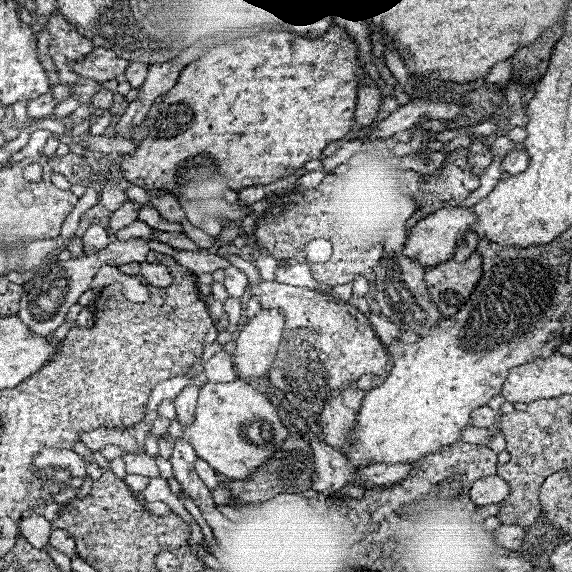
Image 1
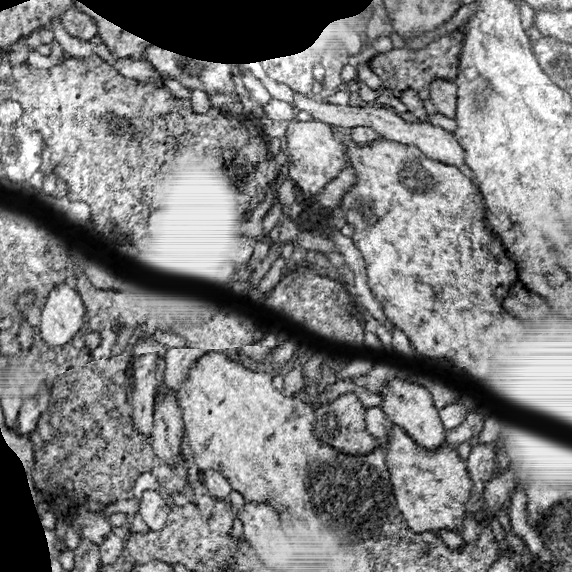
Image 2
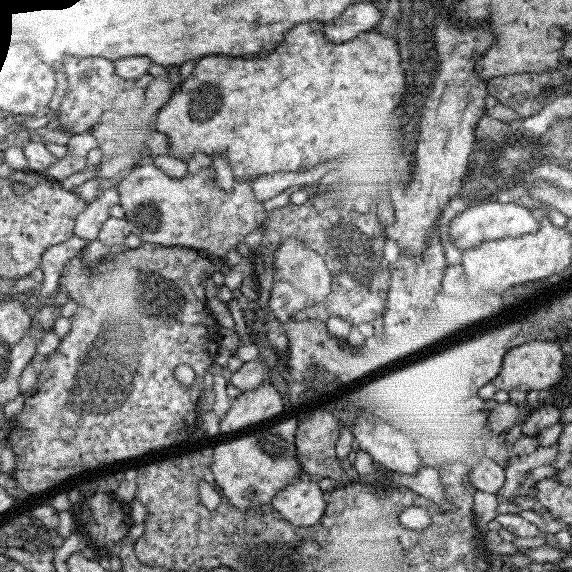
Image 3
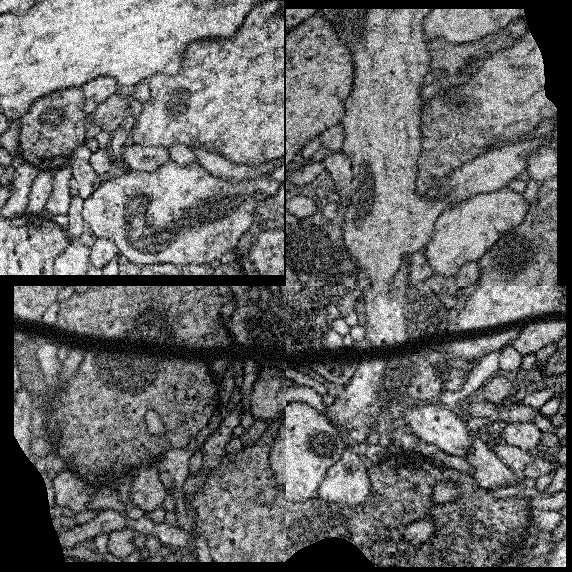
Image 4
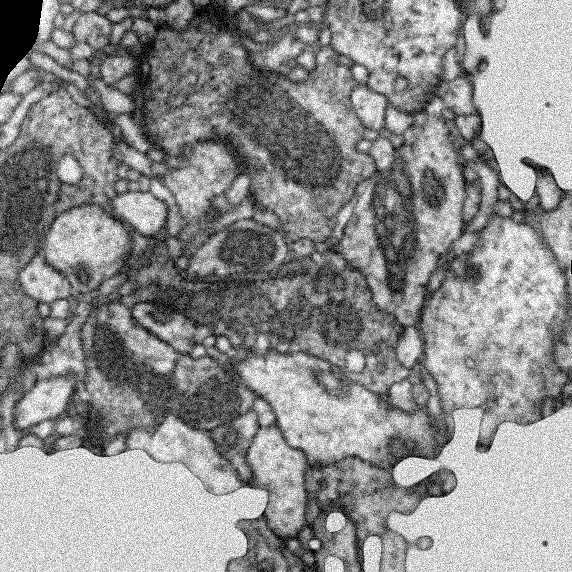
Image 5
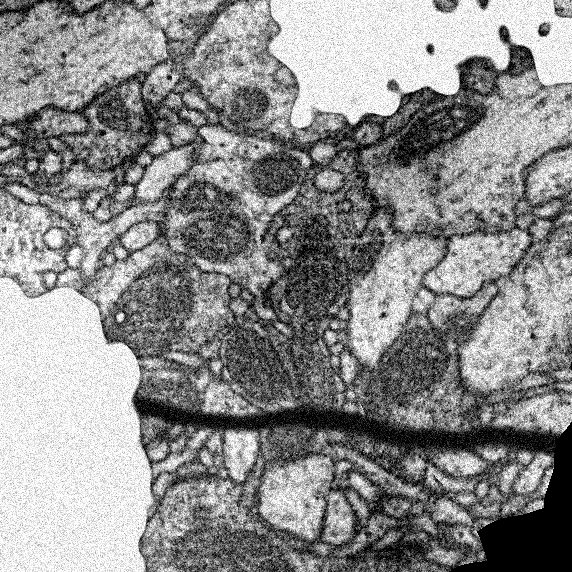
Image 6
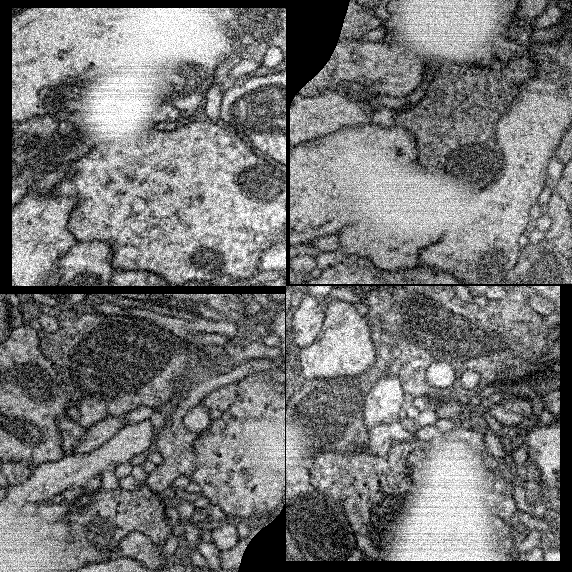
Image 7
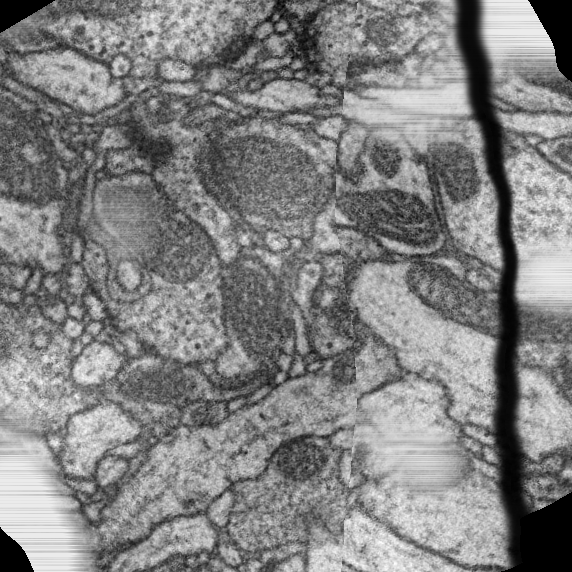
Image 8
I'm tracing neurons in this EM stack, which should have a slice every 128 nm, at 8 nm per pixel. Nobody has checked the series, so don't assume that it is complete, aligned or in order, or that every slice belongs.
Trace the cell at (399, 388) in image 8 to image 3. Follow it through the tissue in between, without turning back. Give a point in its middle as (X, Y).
(492, 268)

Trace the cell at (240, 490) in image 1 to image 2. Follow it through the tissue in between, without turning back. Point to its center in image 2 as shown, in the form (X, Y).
(107, 313)

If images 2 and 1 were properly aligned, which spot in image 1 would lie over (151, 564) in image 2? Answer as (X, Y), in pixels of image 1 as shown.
(542, 501)

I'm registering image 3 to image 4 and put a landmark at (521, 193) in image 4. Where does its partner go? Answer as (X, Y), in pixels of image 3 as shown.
(560, 242)

